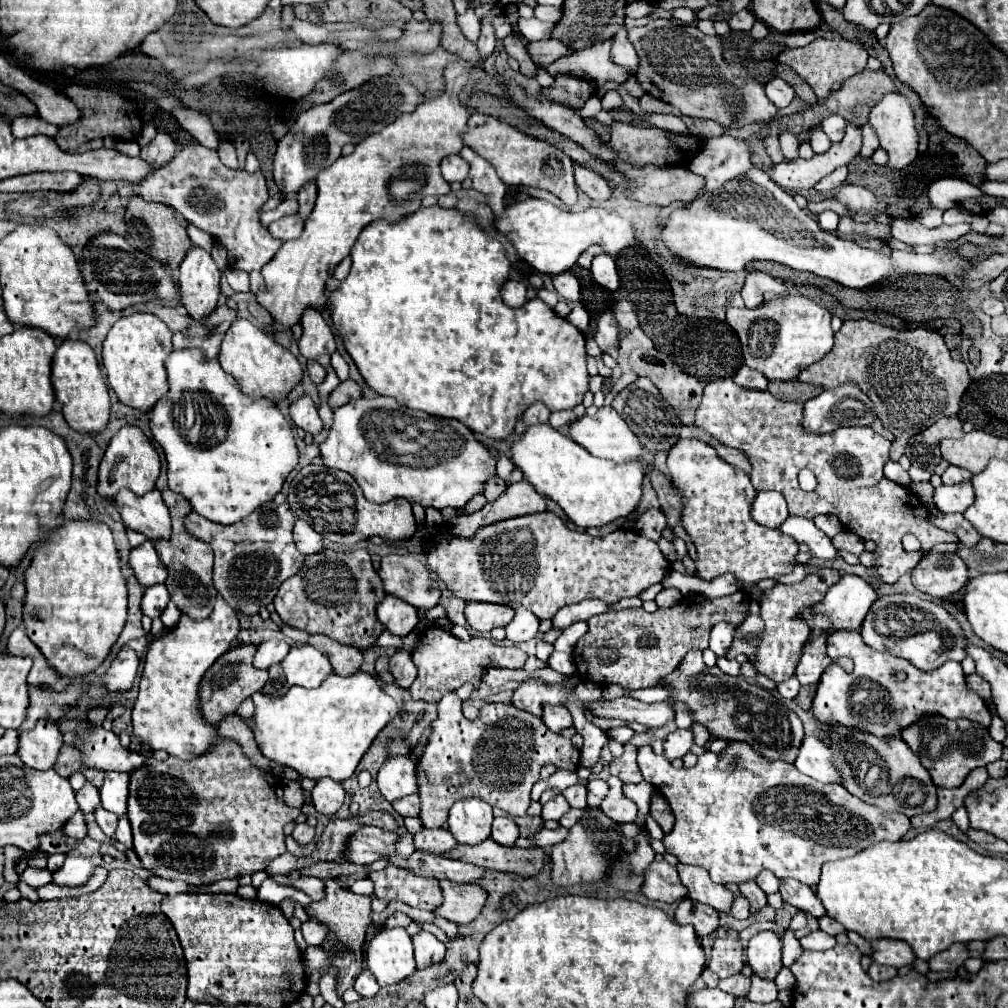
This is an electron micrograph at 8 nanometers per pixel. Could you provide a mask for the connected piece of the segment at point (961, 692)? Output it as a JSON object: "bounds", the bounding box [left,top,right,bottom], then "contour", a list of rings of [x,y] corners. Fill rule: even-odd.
{"bounds":[812,630,992,736],"contour":[[[838,630],[828,638],[828,656],[832,664],[826,668],[818,682],[818,692],[814,696],[812,712],[824,724],[844,724],[850,728],[866,730],[874,736],[898,736],[902,728],[910,726],[920,716],[934,712],[946,718],[970,718],[984,726],[990,726],[992,712],[974,692],[966,688],[964,672],[958,662],[946,662],[936,670],[922,672],[914,668],[908,660],[892,656],[888,652],[878,652],[864,644],[860,632]],[[838,658],[850,658],[854,662],[852,672],[838,666]],[[894,672],[906,672],[904,682],[892,678]]]}

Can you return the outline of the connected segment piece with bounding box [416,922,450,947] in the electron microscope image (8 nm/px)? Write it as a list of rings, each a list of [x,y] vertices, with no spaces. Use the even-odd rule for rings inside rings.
[[[416,922],[422,930],[428,931],[434,936],[436,936],[441,942],[443,942],[446,947],[448,946],[448,942],[450,939],[447,937],[447,935],[435,924],[432,924],[432,922]]]

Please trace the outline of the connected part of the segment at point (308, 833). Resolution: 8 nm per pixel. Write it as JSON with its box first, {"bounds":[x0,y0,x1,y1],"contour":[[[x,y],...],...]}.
{"bounds":[292,824,312,844],"contour":[[[296,824],[294,832],[292,832],[292,838],[296,842],[300,842],[300,844],[312,842],[312,826],[308,826],[308,824]]]}

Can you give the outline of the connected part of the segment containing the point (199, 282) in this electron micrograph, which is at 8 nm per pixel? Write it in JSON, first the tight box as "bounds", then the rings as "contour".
{"bounds":[178,246,220,320],"contour":[[[192,246],[180,264],[178,278],[182,304],[196,320],[206,318],[220,298],[220,270],[214,264],[210,252],[200,246]]]}

